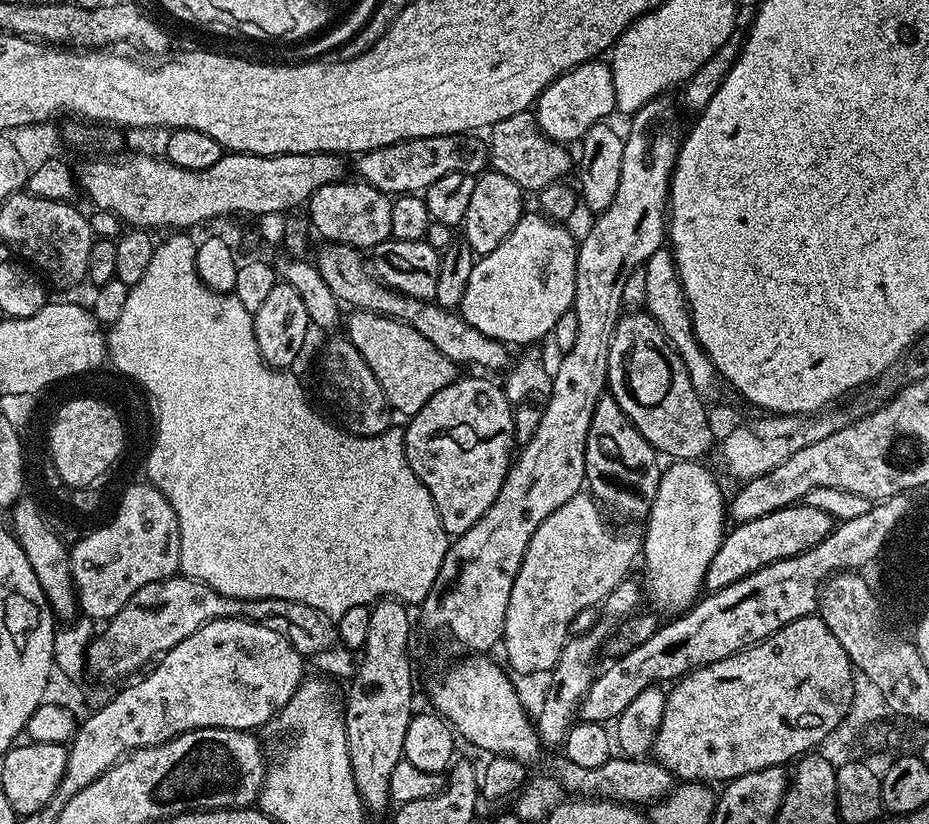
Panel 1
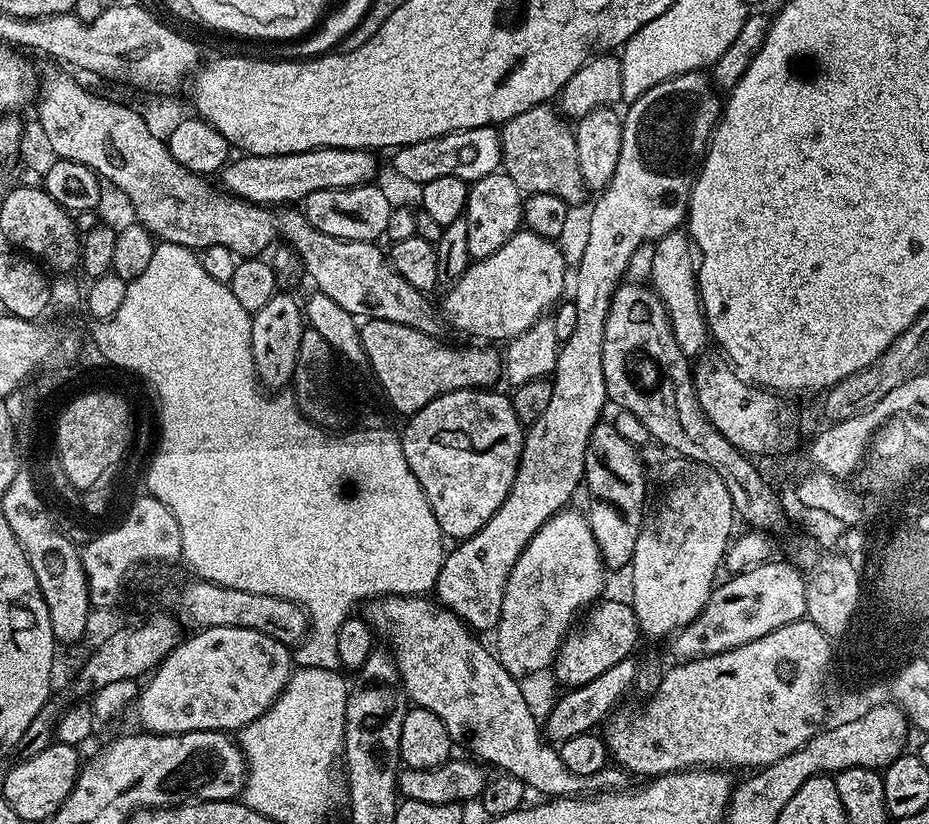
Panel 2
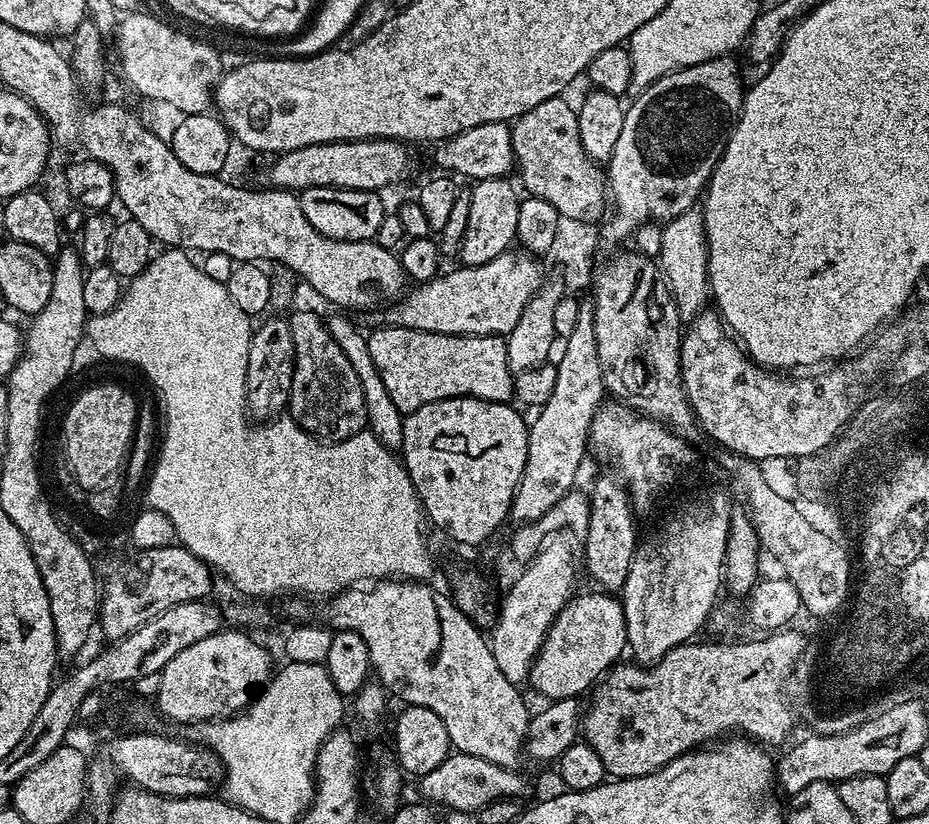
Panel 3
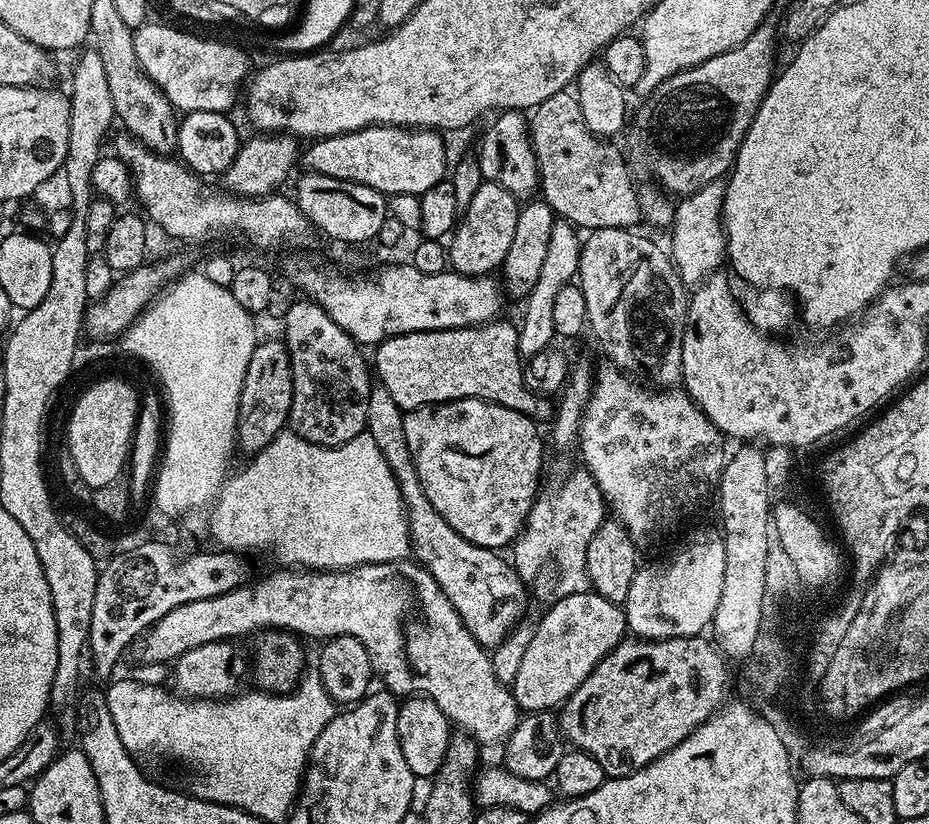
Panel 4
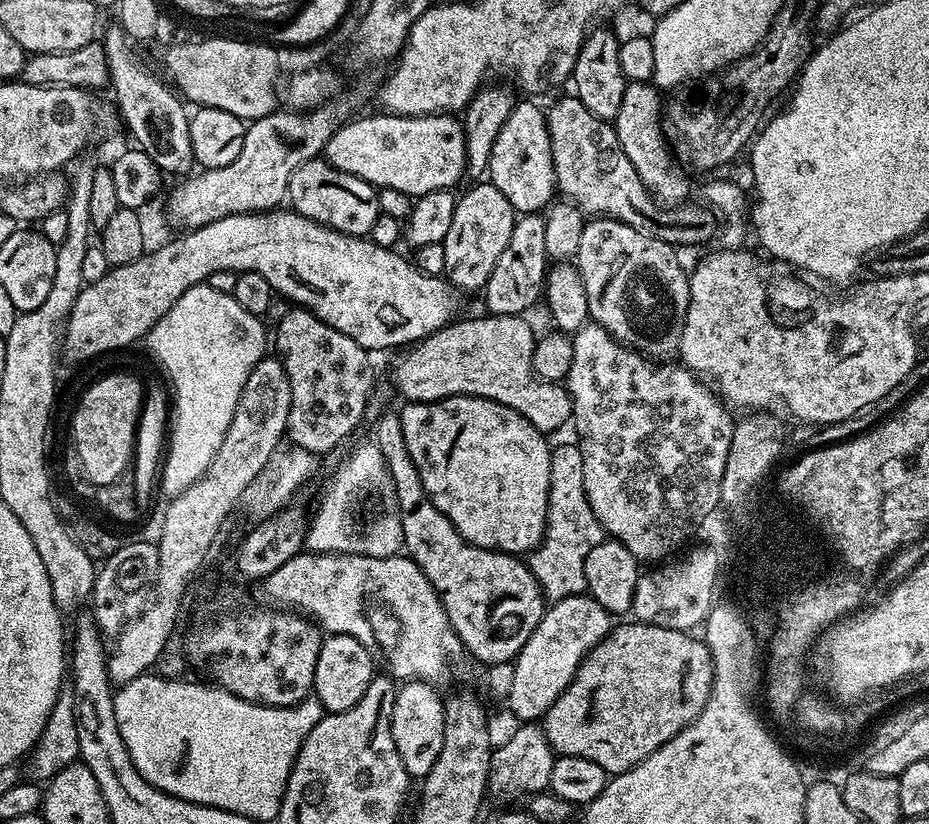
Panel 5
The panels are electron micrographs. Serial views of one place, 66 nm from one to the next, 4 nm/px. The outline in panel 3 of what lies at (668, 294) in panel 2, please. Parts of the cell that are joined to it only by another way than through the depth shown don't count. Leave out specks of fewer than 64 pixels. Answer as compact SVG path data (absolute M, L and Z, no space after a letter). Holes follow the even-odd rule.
M692 207L661 227L661 250L658 267L668 284L681 321L690 322L699 312L705 311L710 300L708 287L708 239L704 233L704 214Z

